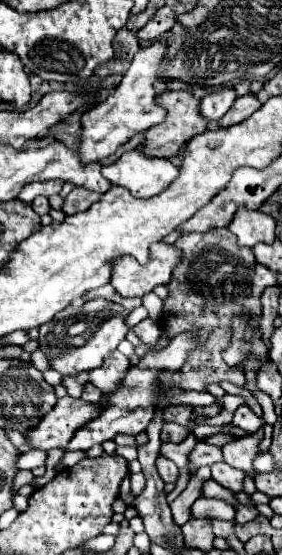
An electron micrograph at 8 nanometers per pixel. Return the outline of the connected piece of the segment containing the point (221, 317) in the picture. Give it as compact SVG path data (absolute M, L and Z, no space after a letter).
M227 228L181 234L175 248L181 250L181 262L173 268L171 282L167 284L169 296L163 300L161 326L165 326L167 340L173 340L185 330L193 332L197 336L197 348L185 364L175 374L167 374L165 380L169 386L199 392L205 390L207 384L219 384L223 380L243 386L245 372L231 372L221 352L225 350L225 344L229 344L231 316L243 312L243 302L249 296L251 274L257 260L249 248L241 248L237 244L237 238Z

